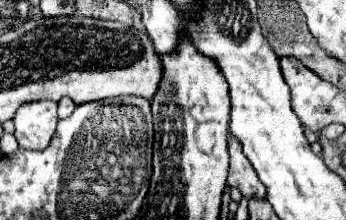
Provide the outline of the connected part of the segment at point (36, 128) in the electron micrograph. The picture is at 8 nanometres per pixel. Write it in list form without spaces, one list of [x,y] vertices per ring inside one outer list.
[[[32,101],[24,103],[16,115],[16,139],[22,149],[44,149],[54,131],[56,131],[58,115],[54,101]]]

